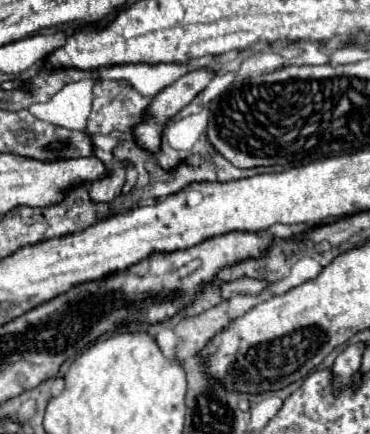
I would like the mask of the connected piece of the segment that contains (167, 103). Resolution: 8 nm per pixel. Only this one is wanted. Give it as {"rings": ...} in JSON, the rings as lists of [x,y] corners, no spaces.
{"rings":[[[189,71],[179,81],[163,89],[157,97],[153,97],[151,105],[147,107],[147,113],[139,125],[133,127],[135,141],[143,145],[149,153],[161,151],[161,135],[165,125],[199,93],[207,87],[207,83],[213,79],[211,71]]]}

